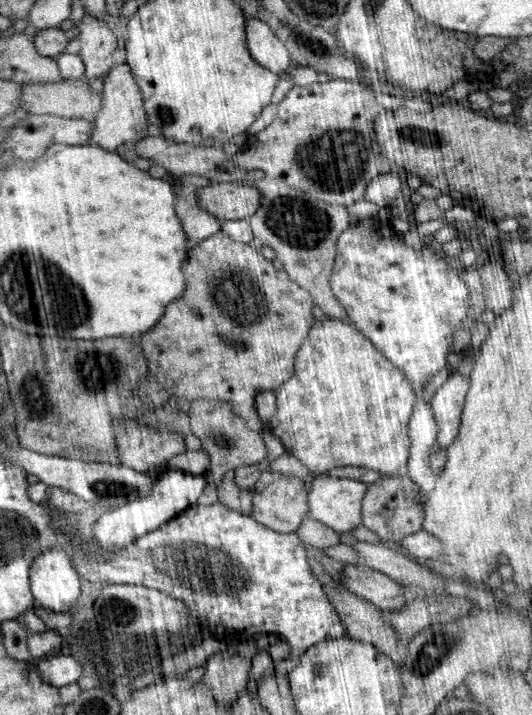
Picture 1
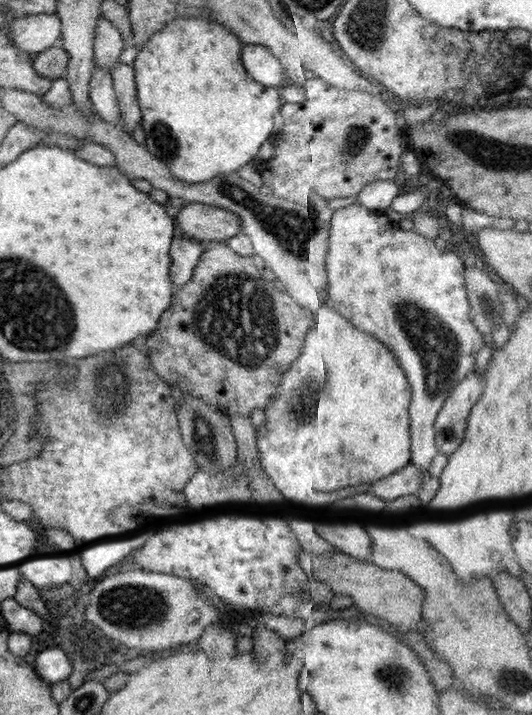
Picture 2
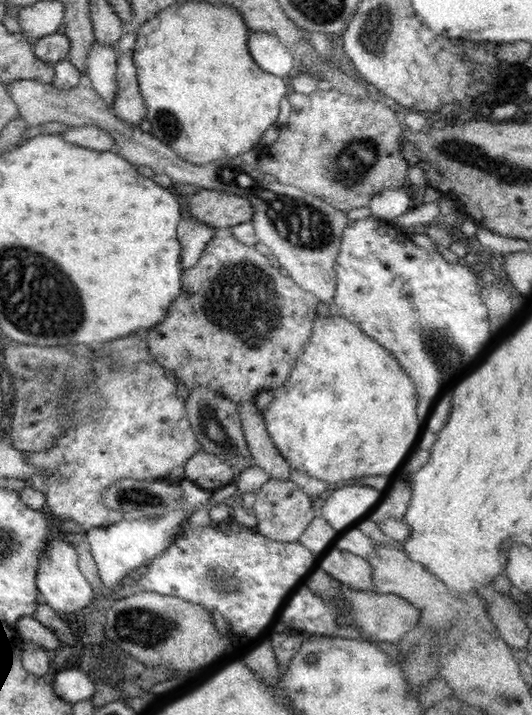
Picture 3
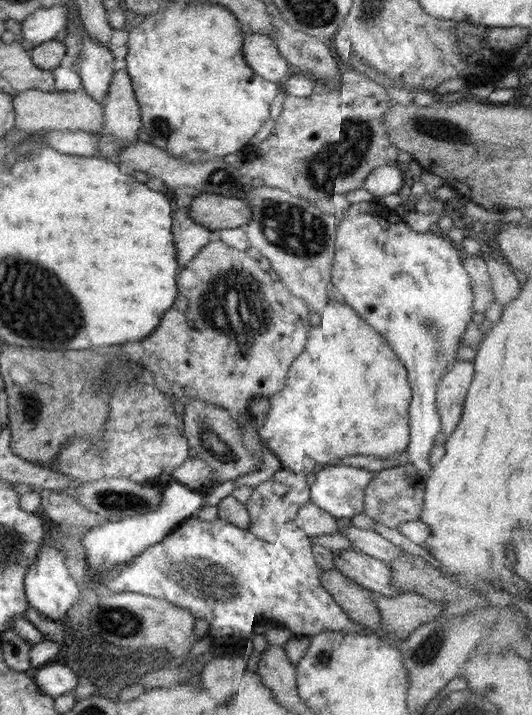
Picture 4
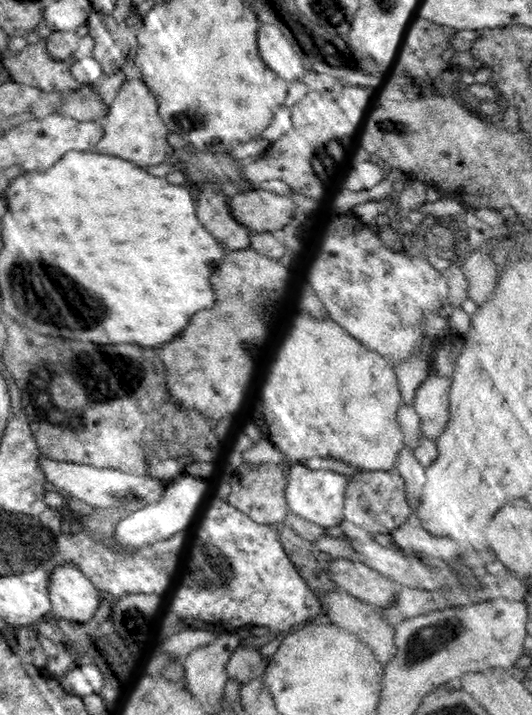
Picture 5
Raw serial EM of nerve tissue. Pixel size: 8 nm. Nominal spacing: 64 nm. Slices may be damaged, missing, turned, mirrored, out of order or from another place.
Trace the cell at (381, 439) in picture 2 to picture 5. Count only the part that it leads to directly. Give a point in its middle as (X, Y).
(326, 396)

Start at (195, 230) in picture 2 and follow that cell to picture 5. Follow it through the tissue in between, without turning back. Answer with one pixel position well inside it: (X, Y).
(259, 211)

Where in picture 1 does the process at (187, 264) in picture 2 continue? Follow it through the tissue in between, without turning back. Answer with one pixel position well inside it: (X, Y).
(197, 225)

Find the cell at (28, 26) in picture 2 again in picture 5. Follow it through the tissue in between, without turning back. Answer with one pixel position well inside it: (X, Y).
(72, 11)

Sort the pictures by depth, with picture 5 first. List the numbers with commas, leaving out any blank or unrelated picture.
5, 1, 4, 3, 2

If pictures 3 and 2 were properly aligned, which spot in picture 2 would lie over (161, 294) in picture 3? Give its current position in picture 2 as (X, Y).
(157, 309)

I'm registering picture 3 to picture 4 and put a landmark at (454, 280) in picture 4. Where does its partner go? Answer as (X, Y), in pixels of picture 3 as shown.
(470, 309)

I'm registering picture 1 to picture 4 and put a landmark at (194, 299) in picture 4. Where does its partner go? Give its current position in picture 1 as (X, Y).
(196, 288)

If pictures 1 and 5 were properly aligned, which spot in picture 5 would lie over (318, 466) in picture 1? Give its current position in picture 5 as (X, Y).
(297, 457)

